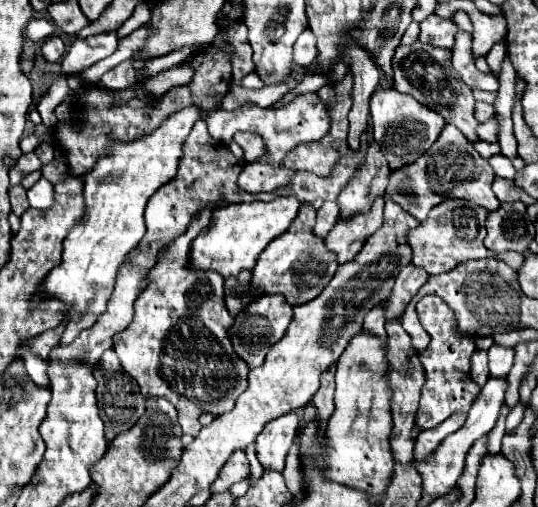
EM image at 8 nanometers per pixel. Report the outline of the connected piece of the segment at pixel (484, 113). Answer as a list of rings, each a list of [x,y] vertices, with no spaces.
[[[483,101],[475,103],[475,117],[477,117],[479,123],[489,121],[493,115],[495,115],[495,111],[493,111],[493,107],[489,103],[483,103]]]

